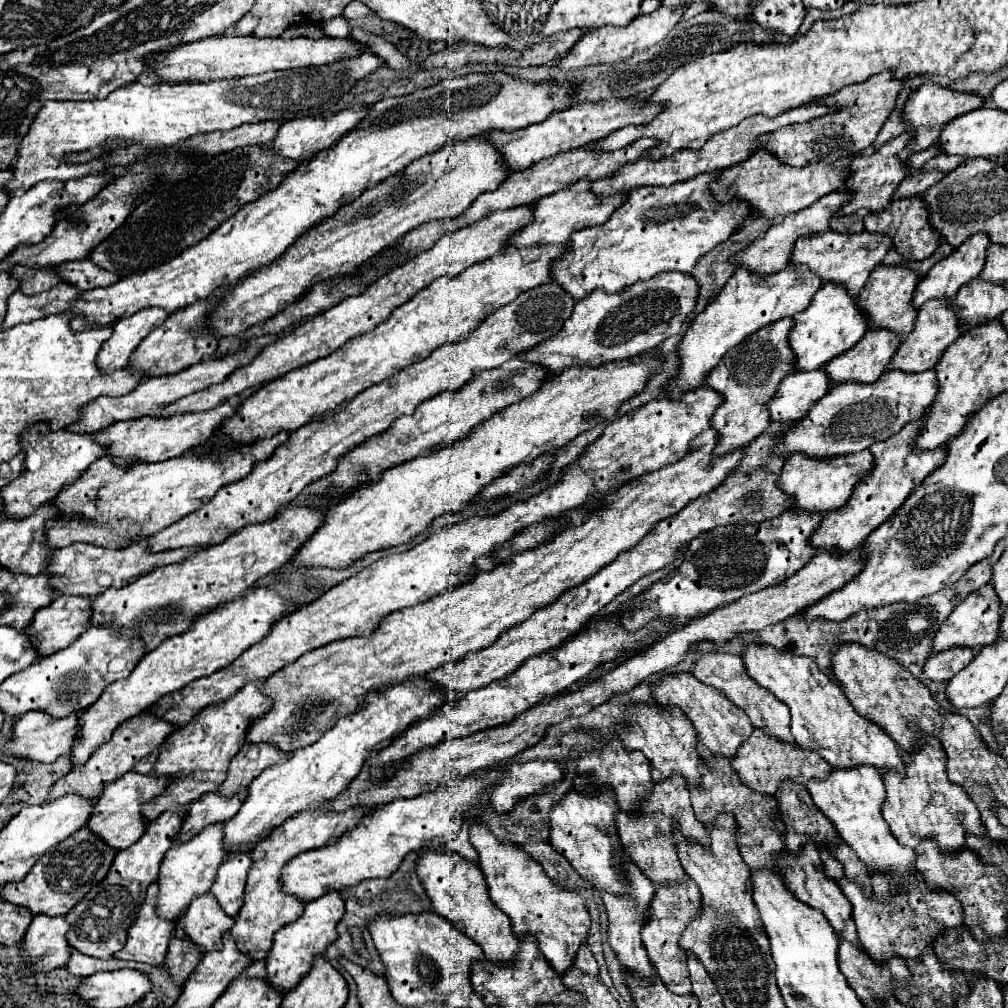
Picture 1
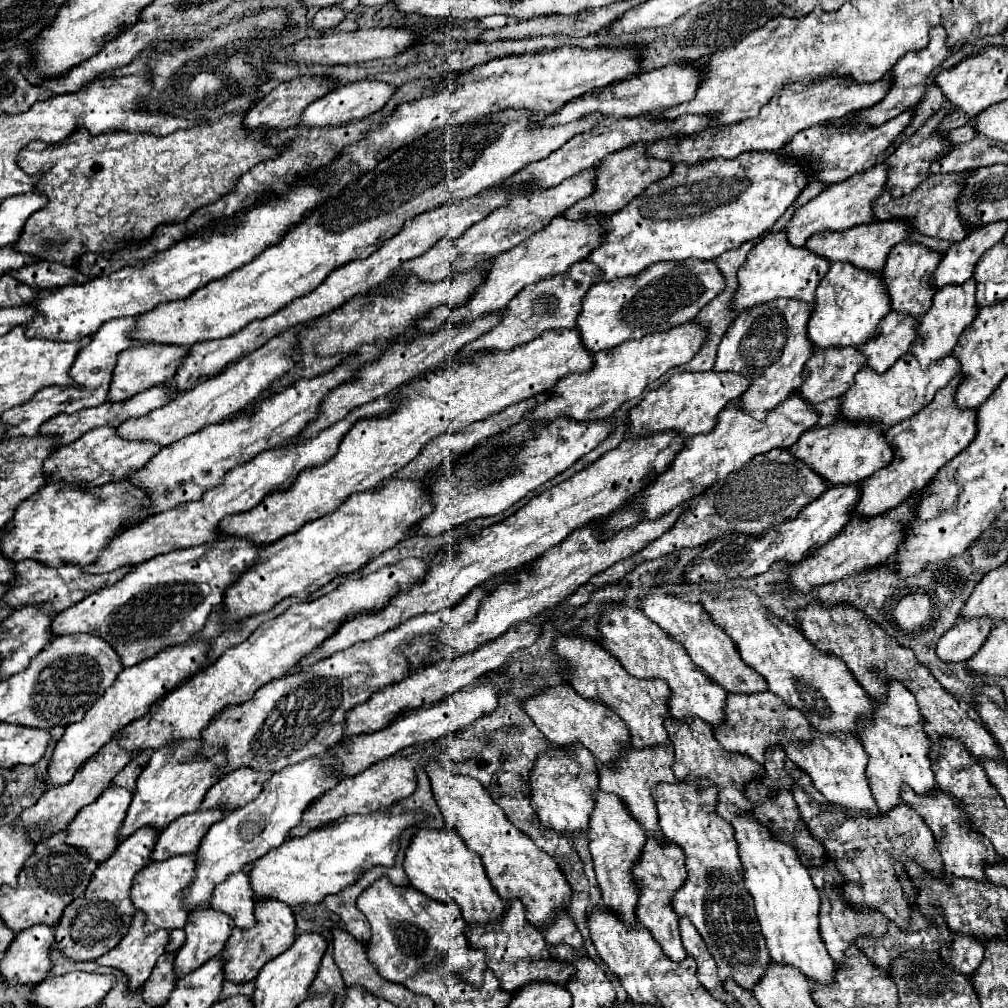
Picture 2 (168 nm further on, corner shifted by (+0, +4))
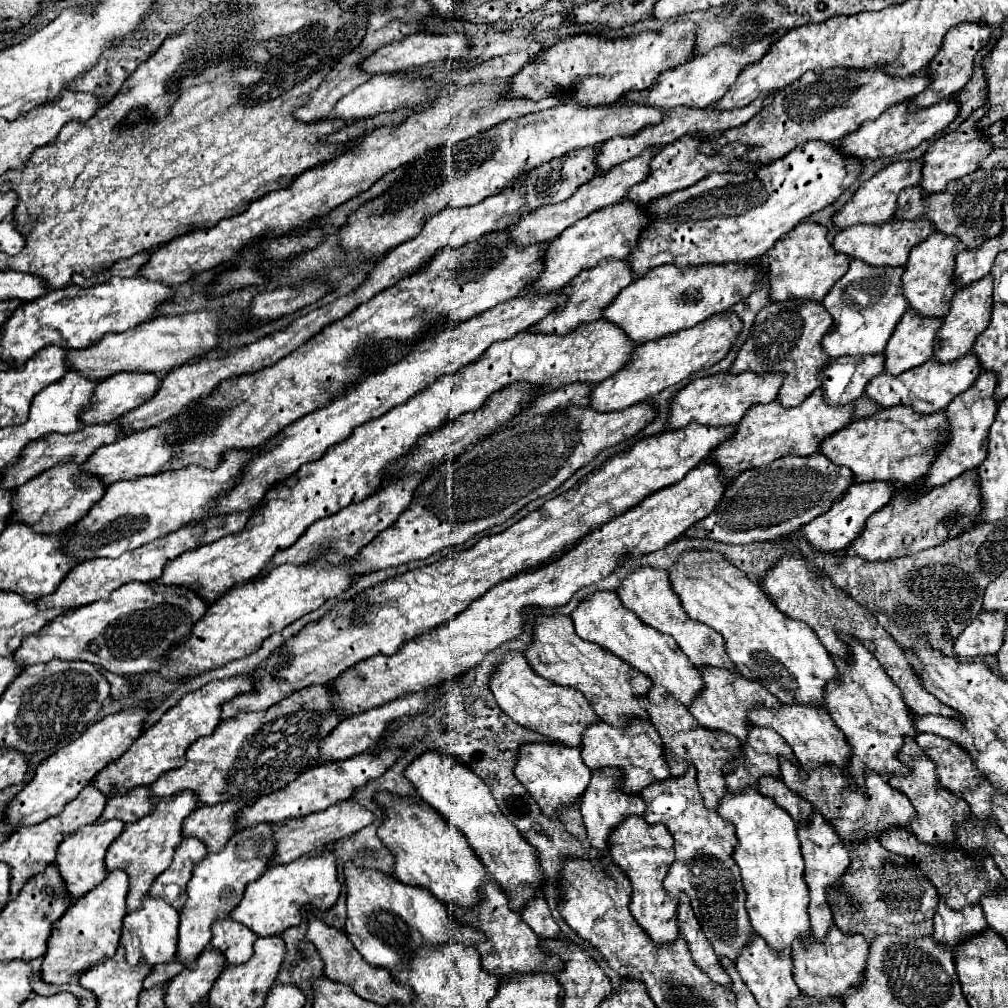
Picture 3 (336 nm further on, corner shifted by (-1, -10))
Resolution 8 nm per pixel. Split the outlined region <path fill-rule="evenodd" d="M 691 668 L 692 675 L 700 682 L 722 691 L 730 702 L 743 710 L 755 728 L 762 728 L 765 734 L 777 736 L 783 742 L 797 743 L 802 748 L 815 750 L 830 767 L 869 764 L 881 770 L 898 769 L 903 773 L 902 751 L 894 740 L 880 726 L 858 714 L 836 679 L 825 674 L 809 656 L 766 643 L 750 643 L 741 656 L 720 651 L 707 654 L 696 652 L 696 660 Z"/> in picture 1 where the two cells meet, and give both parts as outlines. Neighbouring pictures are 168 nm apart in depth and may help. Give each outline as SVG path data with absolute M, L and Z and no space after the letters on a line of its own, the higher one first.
M750 643L741 659L750 678L777 695L789 708L791 732L799 746L818 752L830 767L869 764L903 773L902 751L894 740L880 726L858 714L836 679L825 674L813 658L766 643Z
M720 651L708 652L707 654L696 652L696 660L691 668L692 675L696 676L700 682L722 691L730 702L743 710L755 728L762 728L765 734L777 736L783 742L795 743L790 728L789 708L778 700L777 695L750 678L741 656Z

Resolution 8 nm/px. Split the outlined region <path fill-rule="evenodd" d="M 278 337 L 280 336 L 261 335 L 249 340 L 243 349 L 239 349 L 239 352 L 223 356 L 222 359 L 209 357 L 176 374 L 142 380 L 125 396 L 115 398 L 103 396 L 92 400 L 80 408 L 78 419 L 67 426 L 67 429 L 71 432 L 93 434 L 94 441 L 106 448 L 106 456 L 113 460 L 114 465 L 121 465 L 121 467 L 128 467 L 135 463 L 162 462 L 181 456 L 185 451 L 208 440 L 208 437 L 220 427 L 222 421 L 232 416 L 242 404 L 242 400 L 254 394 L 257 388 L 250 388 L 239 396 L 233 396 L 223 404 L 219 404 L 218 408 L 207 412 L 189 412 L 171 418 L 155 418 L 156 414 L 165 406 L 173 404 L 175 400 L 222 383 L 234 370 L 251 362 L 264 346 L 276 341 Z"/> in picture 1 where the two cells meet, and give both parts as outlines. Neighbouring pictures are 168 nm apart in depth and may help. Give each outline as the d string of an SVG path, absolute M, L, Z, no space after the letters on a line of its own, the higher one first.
M271 334L261 335L260 337L249 340L243 349L239 349L239 352L223 356L222 359L212 359L212 357L209 357L176 374L156 376L142 380L136 388L133 388L130 393L126 393L125 396L115 398L103 396L97 400L92 400L89 404L80 408L78 419L72 422L70 426L67 426L67 429L70 429L71 432L94 434L116 422L156 417L158 412L162 411L165 406L173 404L175 400L182 399L196 392L201 392L201 390L205 390L205 388L209 388L209 386L213 386L214 384L222 383L234 370L251 362L264 346L276 341L278 337L280 336Z
M250 388L207 412L189 412L171 418L145 417L116 422L95 432L93 438L98 445L106 448L106 456L113 460L114 465L121 465L121 467L128 467L135 463L148 464L171 460L208 440L208 437L220 427L222 421L232 416L242 404L242 400L254 394L256 389Z

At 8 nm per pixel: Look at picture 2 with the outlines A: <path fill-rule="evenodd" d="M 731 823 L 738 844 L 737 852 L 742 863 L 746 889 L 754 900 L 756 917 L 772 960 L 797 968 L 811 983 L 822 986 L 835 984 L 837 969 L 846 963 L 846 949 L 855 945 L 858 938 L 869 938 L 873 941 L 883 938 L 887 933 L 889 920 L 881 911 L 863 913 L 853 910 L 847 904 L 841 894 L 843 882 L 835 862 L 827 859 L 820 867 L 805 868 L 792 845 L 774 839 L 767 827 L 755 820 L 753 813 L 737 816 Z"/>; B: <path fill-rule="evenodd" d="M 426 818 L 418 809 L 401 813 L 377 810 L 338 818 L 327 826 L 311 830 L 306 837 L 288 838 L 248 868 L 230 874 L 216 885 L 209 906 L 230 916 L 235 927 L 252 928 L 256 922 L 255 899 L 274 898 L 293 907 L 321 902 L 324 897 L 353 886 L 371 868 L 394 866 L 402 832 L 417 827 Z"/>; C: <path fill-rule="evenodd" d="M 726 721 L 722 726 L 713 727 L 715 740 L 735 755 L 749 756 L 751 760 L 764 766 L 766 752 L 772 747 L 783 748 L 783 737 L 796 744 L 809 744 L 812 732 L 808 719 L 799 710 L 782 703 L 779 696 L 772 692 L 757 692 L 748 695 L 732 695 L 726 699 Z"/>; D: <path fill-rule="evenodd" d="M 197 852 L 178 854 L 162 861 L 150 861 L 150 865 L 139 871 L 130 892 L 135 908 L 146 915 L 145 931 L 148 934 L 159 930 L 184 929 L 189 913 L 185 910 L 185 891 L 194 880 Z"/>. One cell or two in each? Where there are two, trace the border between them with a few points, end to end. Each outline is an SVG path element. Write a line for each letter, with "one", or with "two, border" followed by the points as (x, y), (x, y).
A: two, border (809, 869), (809, 876), (816, 886), (819, 896), (818, 931), (827, 953), (837, 968)
B: two, border (248, 868), (248, 879), (255, 898)
C: one
D: one

